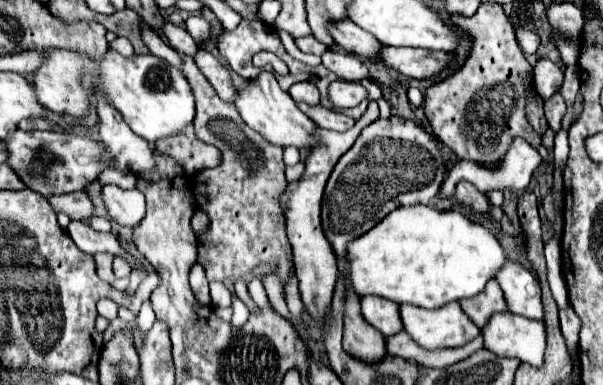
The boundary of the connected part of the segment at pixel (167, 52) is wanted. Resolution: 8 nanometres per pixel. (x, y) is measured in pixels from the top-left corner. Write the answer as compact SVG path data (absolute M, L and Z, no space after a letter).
M142 30L142 42L148 46L148 50L150 50L154 56L160 56L162 60L166 60L166 62L170 62L170 64L174 64L174 66L180 68L180 58L178 58L178 54L172 52L172 50L160 40L160 36L146 36L146 30Z

